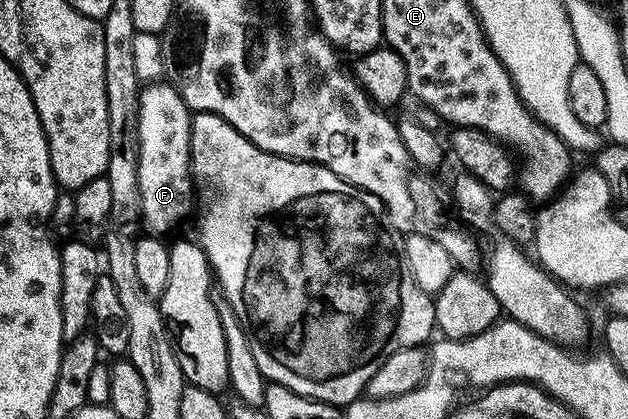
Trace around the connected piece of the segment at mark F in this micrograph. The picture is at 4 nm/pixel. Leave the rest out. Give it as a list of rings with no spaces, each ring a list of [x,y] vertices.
[[[147,83],[139,94],[135,136],[139,147],[137,187],[141,191],[144,226],[152,234],[171,233],[196,208],[195,178],[191,176],[191,118],[193,112],[170,83]]]

